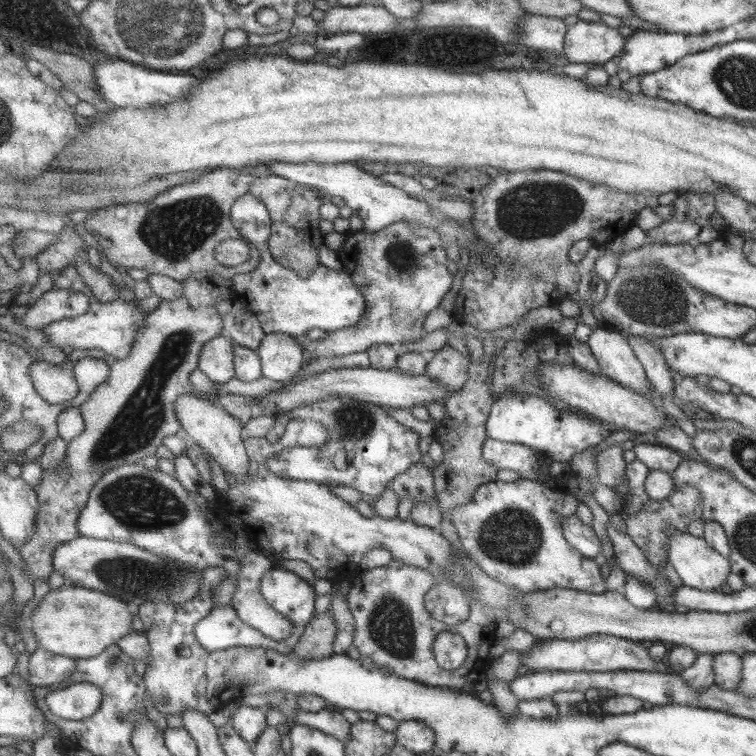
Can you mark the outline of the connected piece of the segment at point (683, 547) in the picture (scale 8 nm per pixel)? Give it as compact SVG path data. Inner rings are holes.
M688 531L670 537L668 561L676 569L682 583L702 591L719 591L719 586L726 584L731 573L730 559L714 550L704 537L695 537Z

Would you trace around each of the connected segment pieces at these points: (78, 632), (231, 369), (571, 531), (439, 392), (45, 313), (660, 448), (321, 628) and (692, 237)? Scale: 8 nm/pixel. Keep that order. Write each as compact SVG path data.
M66 585L51 590L31 616L32 631L45 650L72 656L72 658L94 658L105 653L110 646L119 645L122 638L134 632L134 615L129 603L106 594L78 585Z
M222 335L203 350L200 369L212 381L227 383L237 377L236 342Z
M576 515L562 518L562 531L568 543L578 549L584 556L593 559L602 552L602 542L591 526L584 525Z
M342 368L328 370L321 374L312 374L303 378L303 380L296 381L284 389L272 391L266 397L253 397L252 409L254 415L259 416L261 412L255 410L256 406L262 406L267 414L276 415L282 412L292 412L302 406L310 406L316 402L322 402L330 396L340 394L350 396L350 398L358 398L366 402L377 403L384 408L404 408L410 409L416 405L424 405L428 403L440 402L442 397L446 397L448 390L444 388L442 382L436 379L430 379L428 374L423 376L413 376L401 372L398 368L391 370L377 370L371 368Z
M60 289L44 294L38 304L24 317L23 328L44 329L52 322L72 319L90 312L92 296L72 289Z
M639 440L633 450L636 459L642 461L651 470L672 473L686 457L677 450L659 444L655 440Z
M327 611L317 615L304 634L301 644L295 649L300 659L324 659L335 655L335 643L339 636L339 627L335 615Z
M664 221L647 232L646 243L695 244L702 227L695 221Z

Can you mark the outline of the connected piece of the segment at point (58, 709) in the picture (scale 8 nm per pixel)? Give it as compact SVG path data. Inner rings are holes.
M77 682L49 693L54 715L66 720L84 720L95 716L103 706L104 691L92 682Z

